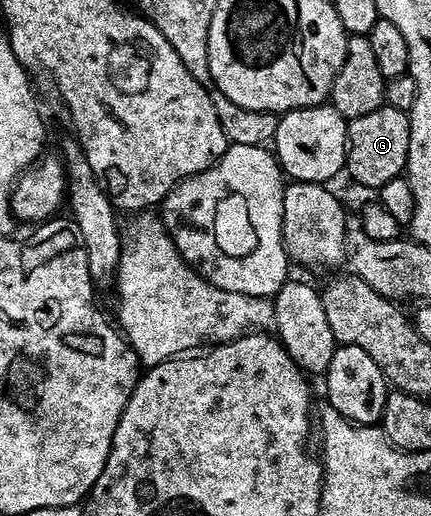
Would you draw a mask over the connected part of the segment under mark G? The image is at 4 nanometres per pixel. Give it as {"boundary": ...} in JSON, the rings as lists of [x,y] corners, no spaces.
{"boundary":[[[386,104],[373,112],[350,119],[347,124],[346,173],[351,173],[353,181],[372,188],[384,186],[389,184],[389,180],[400,177],[407,168],[410,131],[411,120],[408,111]]]}

